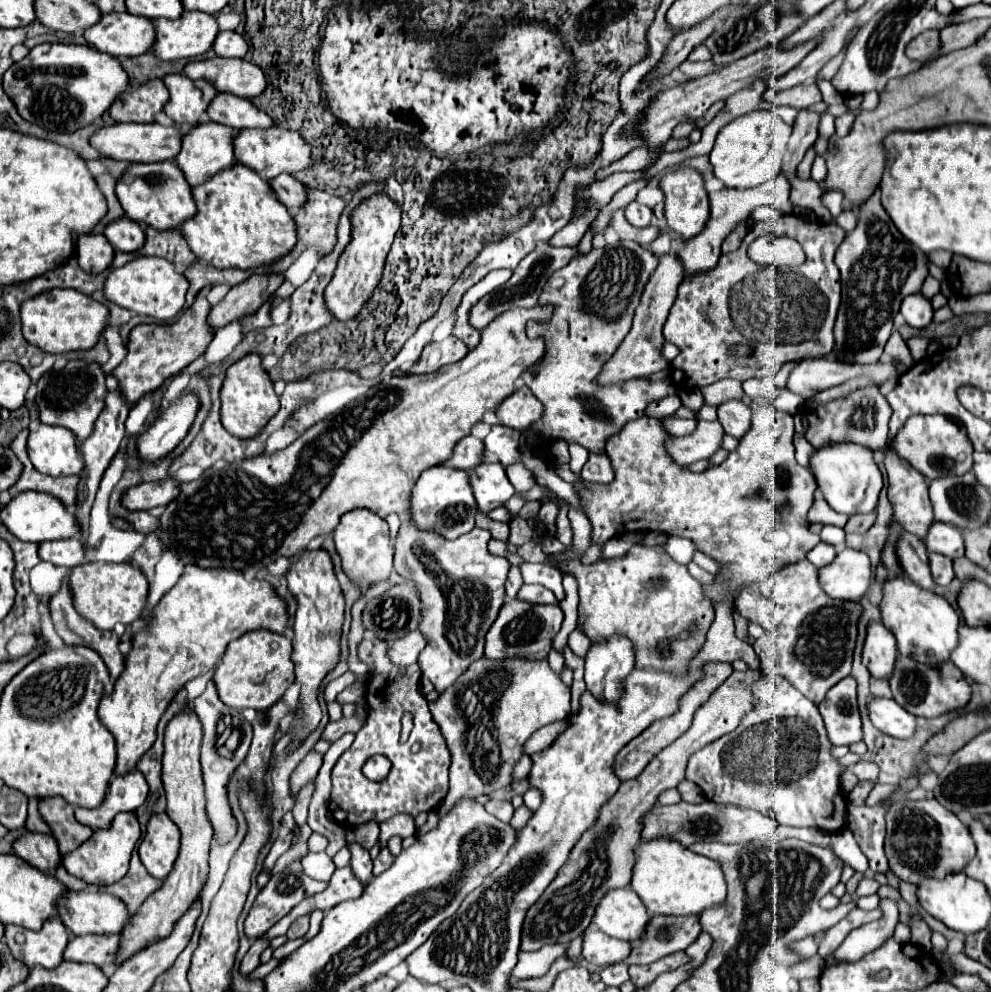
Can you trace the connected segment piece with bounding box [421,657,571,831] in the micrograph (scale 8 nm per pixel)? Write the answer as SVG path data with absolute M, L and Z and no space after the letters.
M481 657L461 673L451 689L445 689L437 701L429 701L433 721L439 725L451 753L451 787L443 803L429 813L421 831L435 827L439 817L443 817L459 799L477 797L481 793L489 795L511 785L511 773L523 755L523 743L537 729L571 715L571 689L549 667L547 659L501 659L501 667L509 675L501 685L483 683L493 669L491 661Z

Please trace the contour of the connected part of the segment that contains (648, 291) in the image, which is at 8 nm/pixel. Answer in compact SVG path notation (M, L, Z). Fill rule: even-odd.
M669 253L661 259L659 267L655 269L655 273L651 275L651 279L645 287L645 293L643 293L641 303L637 307L637 313L633 317L633 327L627 333L621 347L617 349L617 353L605 365L605 369L599 377L601 383L627 381L627 379L633 379L633 377L647 377L647 375L653 375L653 373L669 367L669 363L661 357L661 345L665 343L663 335L661 335L661 329L667 321L667 315L669 315L669 309L673 307L673 301L677 299L677 285L683 279L681 269L683 267L681 267L679 259L673 253Z

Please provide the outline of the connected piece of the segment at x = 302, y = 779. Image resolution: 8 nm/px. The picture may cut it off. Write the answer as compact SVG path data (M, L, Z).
M309 753L301 763L299 767L295 769L295 773L291 775L291 791L293 795L297 795L297 791L307 785L309 781L313 781L319 773L319 767L323 763L323 755L321 753Z

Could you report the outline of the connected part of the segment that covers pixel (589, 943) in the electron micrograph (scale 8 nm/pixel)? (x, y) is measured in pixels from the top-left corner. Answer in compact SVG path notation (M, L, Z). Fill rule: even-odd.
M587 929L583 933L583 957L599 967L615 965L629 957L631 953L631 943L613 939L597 929Z

